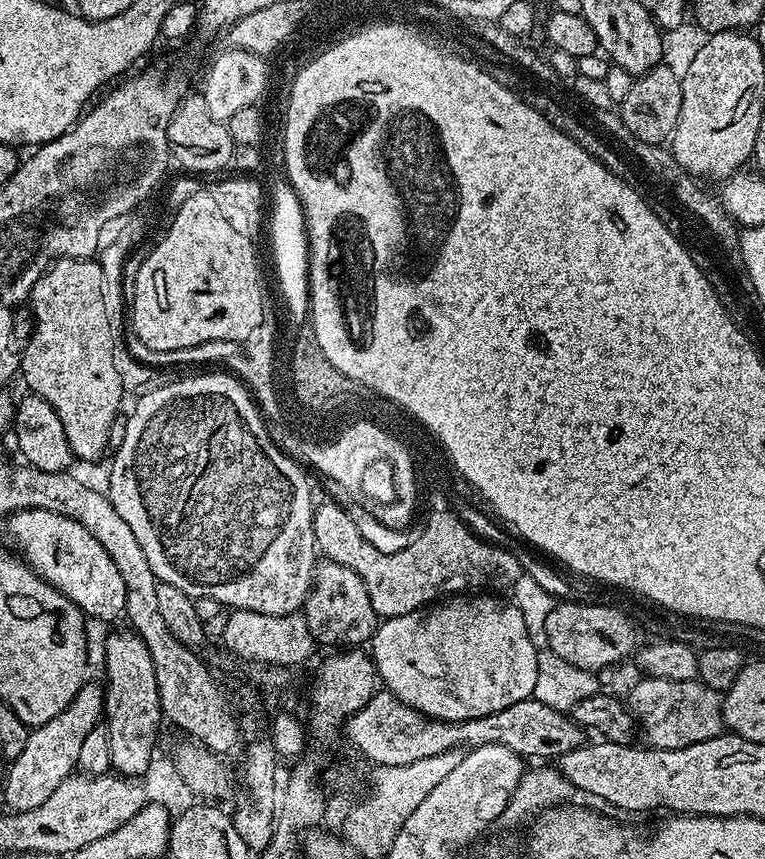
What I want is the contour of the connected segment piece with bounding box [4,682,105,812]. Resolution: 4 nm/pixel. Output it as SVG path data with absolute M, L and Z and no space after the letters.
M91 682L81 684L78 694L62 711L54 714L50 722L35 725L26 738L22 754L7 765L8 777L4 780L4 804L8 812L34 810L62 786L62 782L77 771L78 754L82 741L104 720L105 689Z

